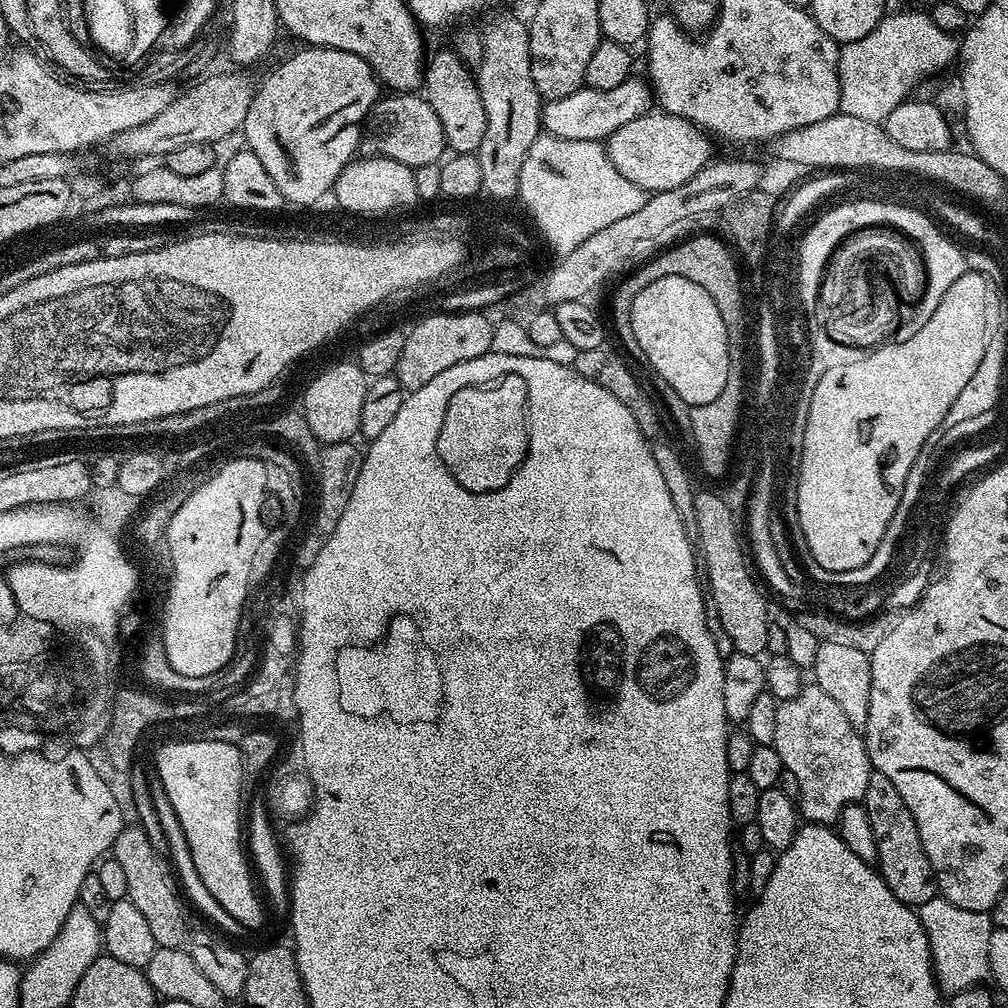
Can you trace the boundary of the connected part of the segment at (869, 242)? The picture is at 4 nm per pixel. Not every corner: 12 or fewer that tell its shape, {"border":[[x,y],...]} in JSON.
{"border":[[856,226],[826,258],[817,304],[848,292],[848,266],[900,256],[906,304],[921,310],[927,252],[907,229]]}

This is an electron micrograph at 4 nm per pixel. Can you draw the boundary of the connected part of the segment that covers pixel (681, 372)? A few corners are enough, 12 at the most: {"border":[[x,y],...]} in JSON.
{"border":[[650,282],[627,320],[687,404],[730,383],[728,331],[702,286]]}

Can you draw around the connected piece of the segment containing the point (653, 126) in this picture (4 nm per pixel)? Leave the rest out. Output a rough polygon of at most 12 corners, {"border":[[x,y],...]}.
{"border":[[656,110],[606,147],[618,172],[651,194],[711,163],[711,137]]}

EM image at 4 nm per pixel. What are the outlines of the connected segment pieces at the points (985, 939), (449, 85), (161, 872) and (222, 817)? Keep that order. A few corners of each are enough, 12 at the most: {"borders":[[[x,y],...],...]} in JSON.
{"borders":[[[937,894],[918,915],[945,997],[989,979],[989,913]],[[431,53],[422,95],[453,153],[476,154],[486,110],[473,69]],[[126,826],[110,849],[157,948],[190,927],[169,857]],[[239,747],[163,748],[203,885],[247,930],[266,908],[240,845]]]}

